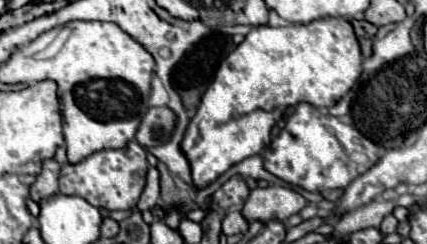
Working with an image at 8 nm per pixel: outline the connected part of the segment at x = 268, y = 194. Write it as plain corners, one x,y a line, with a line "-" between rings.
271,185
265,189
253,189
245,201
243,215
249,221
271,221
271,219
289,219
307,205
305,197
295,193
289,187

